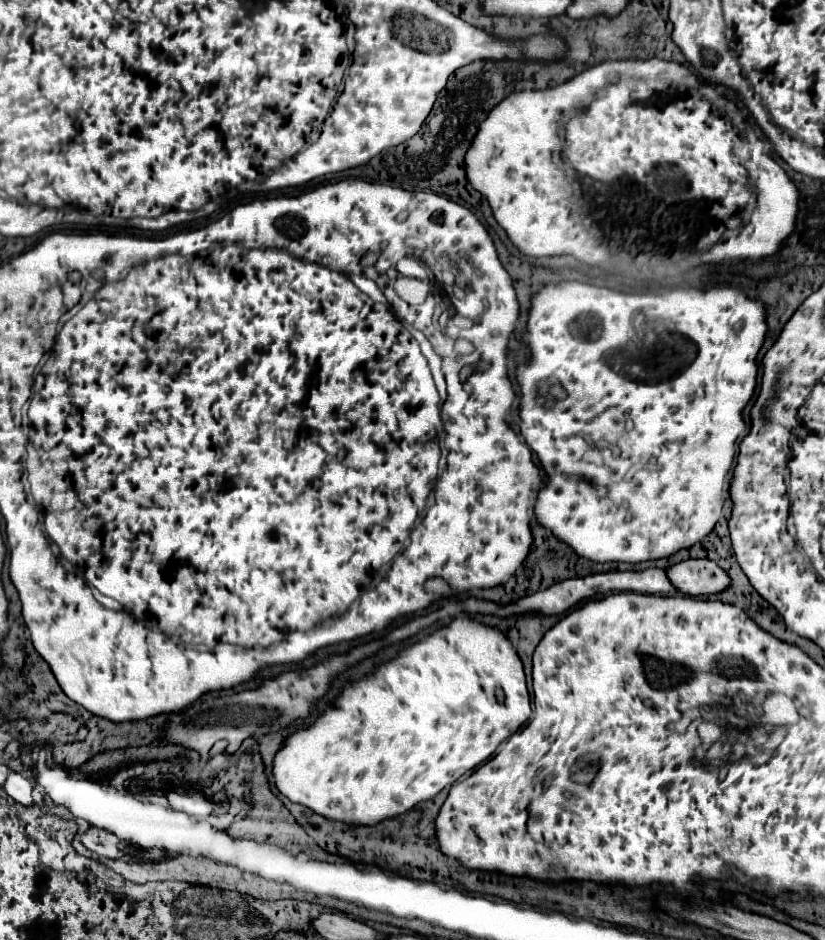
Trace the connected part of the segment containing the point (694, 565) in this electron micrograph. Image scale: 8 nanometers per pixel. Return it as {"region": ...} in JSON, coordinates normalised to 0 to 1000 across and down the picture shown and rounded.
{"region":[[[828,596],[806,606],[811,619],[835,634],[867,632],[884,623],[884,613],[862,596]]]}

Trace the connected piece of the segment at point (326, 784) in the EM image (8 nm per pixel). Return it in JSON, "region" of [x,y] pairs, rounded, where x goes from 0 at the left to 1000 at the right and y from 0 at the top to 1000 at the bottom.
{"region":[[[559,655],[559,657],[552,657],[544,666],[522,674],[518,681],[510,681],[510,683],[491,689],[479,702],[474,702],[472,706],[462,706],[450,719],[442,719],[435,726],[421,728],[416,732],[413,740],[406,745],[406,751],[399,751],[377,774],[353,781],[345,787],[345,794],[333,804],[333,813],[331,813],[333,834],[336,834],[338,843],[345,845],[353,853],[367,855],[399,872],[418,874],[425,879],[438,879],[438,877],[455,879],[457,874],[462,874],[467,870],[488,866],[491,862],[505,857],[508,853],[525,849],[539,836],[549,834],[556,826],[561,826],[564,821],[568,821],[576,815],[581,815],[583,811],[588,811],[602,798],[602,794],[610,787],[615,787],[619,781],[624,781],[641,764],[644,764],[644,745],[641,745],[641,736],[639,736],[639,728],[636,728],[634,706],[632,706],[624,689],[605,670],[585,666],[566,655]]]}

